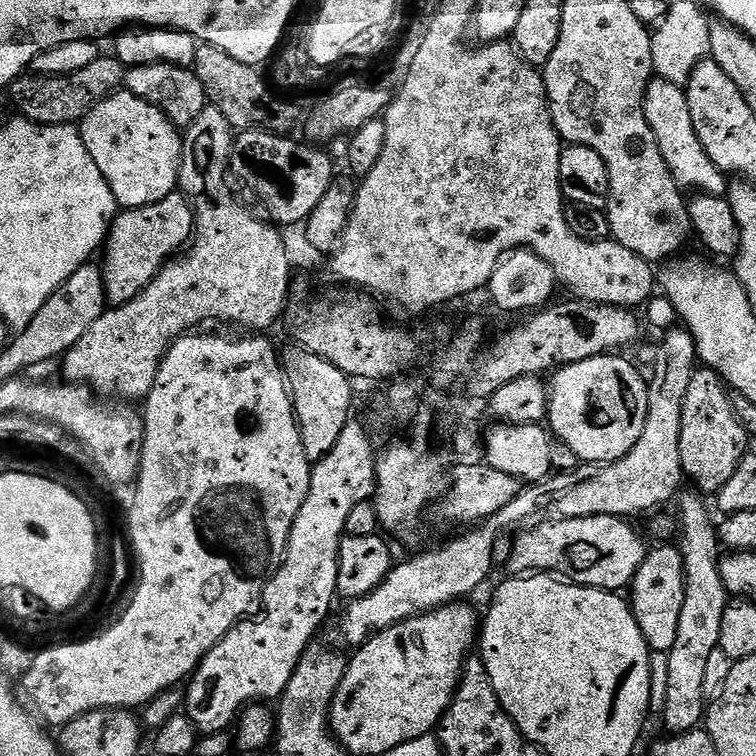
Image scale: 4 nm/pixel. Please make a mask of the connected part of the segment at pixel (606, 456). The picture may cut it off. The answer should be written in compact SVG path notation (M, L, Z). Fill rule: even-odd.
M609 354L607 356L595 356L586 362L574 362L565 368L557 368L551 373L550 383L547 385L548 390L548 418L547 427L550 429L551 435L557 440L566 442L566 446L570 446L570 450L574 450L574 454L582 462L589 464L609 464L615 460L620 460L634 446L634 442L638 442L638 438L642 438L642 426L646 426L646 406L648 405L648 386L645 377L640 377L640 372L628 360L623 360L623 355Z

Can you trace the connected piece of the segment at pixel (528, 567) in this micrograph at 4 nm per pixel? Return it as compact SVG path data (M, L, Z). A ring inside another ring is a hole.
M591 516L590 518L570 518L569 520L548 518L540 523L525 527L511 541L506 561L506 568L509 568L509 573L551 574L587 588L605 588L607 592L619 593L631 585L632 579L636 576L636 572L650 551L649 545L644 545L643 538L628 525L631 523L618 516Z

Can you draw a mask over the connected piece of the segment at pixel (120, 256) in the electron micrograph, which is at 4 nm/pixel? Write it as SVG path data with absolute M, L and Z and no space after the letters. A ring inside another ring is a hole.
M177 190L170 193L162 202L154 202L141 208L125 208L119 213L118 222L108 230L108 238L102 248L102 275L104 277L104 296L111 307L117 308L142 294L146 286L158 275L164 265L177 255L191 241L196 226L196 213L192 211L189 197Z

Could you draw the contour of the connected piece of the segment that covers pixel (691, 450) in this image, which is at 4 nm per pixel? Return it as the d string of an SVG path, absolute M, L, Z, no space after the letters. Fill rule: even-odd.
M697 367L696 372L690 378L686 398L682 402L682 438L678 438L680 461L687 483L701 494L720 492L722 486L726 486L726 482L730 482L734 470L738 470L738 462L742 462L742 458L749 455L748 437L748 431L741 426L734 414L729 389L722 383L719 374L712 368Z

